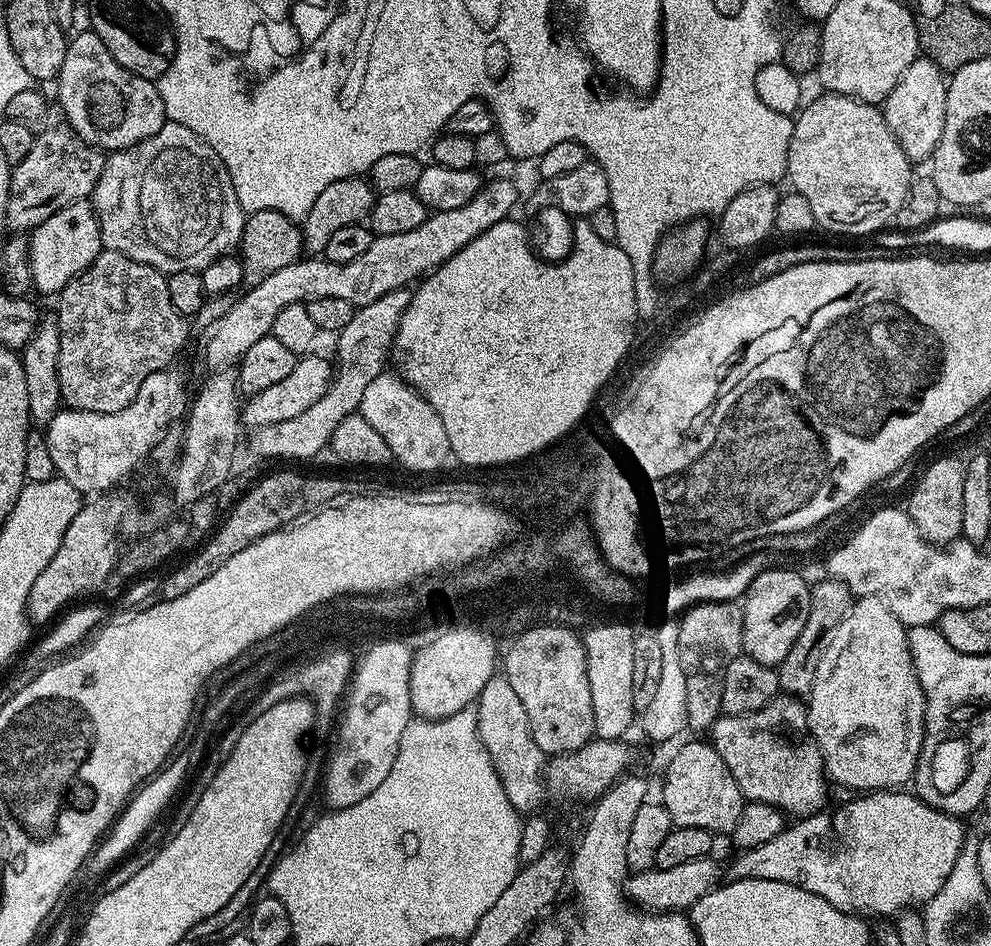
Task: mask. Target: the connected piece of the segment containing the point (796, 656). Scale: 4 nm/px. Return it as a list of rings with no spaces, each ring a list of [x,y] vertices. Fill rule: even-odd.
[[[823,578],[811,585],[810,614],[806,614],[806,626],[802,626],[802,634],[794,646],[790,646],[790,654],[782,658],[778,666],[780,692],[797,698],[807,697],[814,686],[814,674],[818,674],[818,662],[822,662],[822,654],[826,654],[826,646],[830,644],[838,626],[842,626],[842,618],[850,614],[854,603],[852,592],[840,580]]]

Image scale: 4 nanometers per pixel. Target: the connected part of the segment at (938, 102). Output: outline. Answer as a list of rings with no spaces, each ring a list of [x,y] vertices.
[[[918,58],[898,78],[898,86],[890,90],[884,100],[882,111],[886,118],[886,126],[890,126],[890,134],[902,146],[909,160],[913,162],[931,161],[934,150],[942,138],[942,126],[946,126],[946,94],[948,85],[945,73],[927,58]]]

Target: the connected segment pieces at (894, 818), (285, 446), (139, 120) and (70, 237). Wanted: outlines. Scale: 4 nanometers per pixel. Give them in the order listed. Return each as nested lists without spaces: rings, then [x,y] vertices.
[[[873,790],[867,794],[861,795],[860,800],[852,800],[845,808],[840,808],[831,816],[828,810],[823,812],[815,812],[812,816],[805,816],[797,819],[795,822],[789,823],[782,830],[782,834],[778,834],[774,838],[770,838],[770,842],[766,842],[762,846],[754,846],[753,848],[745,848],[739,851],[734,860],[728,864],[729,881],[733,880],[773,880],[774,882],[786,882],[790,886],[798,886],[802,890],[806,890],[810,894],[818,894],[818,898],[822,898],[826,902],[830,902],[830,906],[834,906],[843,912],[853,913],[861,918],[895,918],[902,912],[909,909],[916,910],[924,906],[929,900],[933,900],[938,894],[938,890],[942,890],[942,886],[946,882],[946,878],[950,878],[950,870],[954,870],[954,862],[958,862],[958,854],[962,850],[966,833],[962,825],[961,817],[951,816],[942,810],[932,808],[926,802],[922,802],[919,796],[908,790]]]
[[[408,288],[390,290],[369,304],[359,305],[353,311],[349,324],[335,337],[336,360],[334,359],[334,375],[332,385],[298,418],[286,418],[286,422],[278,422],[270,426],[262,426],[251,433],[248,448],[256,456],[264,460],[308,460],[320,451],[329,447],[332,434],[338,422],[352,412],[360,411],[362,393],[374,378],[385,371],[384,360],[389,357],[390,349],[396,338],[402,314],[412,300],[412,292]]]
[[[91,30],[80,32],[69,39],[66,58],[62,58],[62,66],[60,73],[56,75],[54,87],[66,123],[93,148],[99,148],[108,154],[123,152],[125,148],[158,134],[158,130],[162,130],[166,122],[159,87],[153,81],[122,67],[112,57],[110,50],[106,50],[102,38],[98,38],[98,34]]]
[[[79,200],[58,210],[58,214],[50,214],[46,222],[32,229],[28,245],[33,289],[37,293],[59,294],[74,277],[86,271],[102,251],[100,227],[91,203],[88,200]]]

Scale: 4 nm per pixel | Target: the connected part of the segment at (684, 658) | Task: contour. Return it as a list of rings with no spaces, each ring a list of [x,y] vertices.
[[[736,602],[698,604],[684,612],[678,621],[681,628],[678,639],[679,671],[686,676],[687,727],[696,731],[693,733],[704,734],[722,715],[722,682],[726,678],[726,666],[735,656],[741,655],[744,647],[744,609]]]

